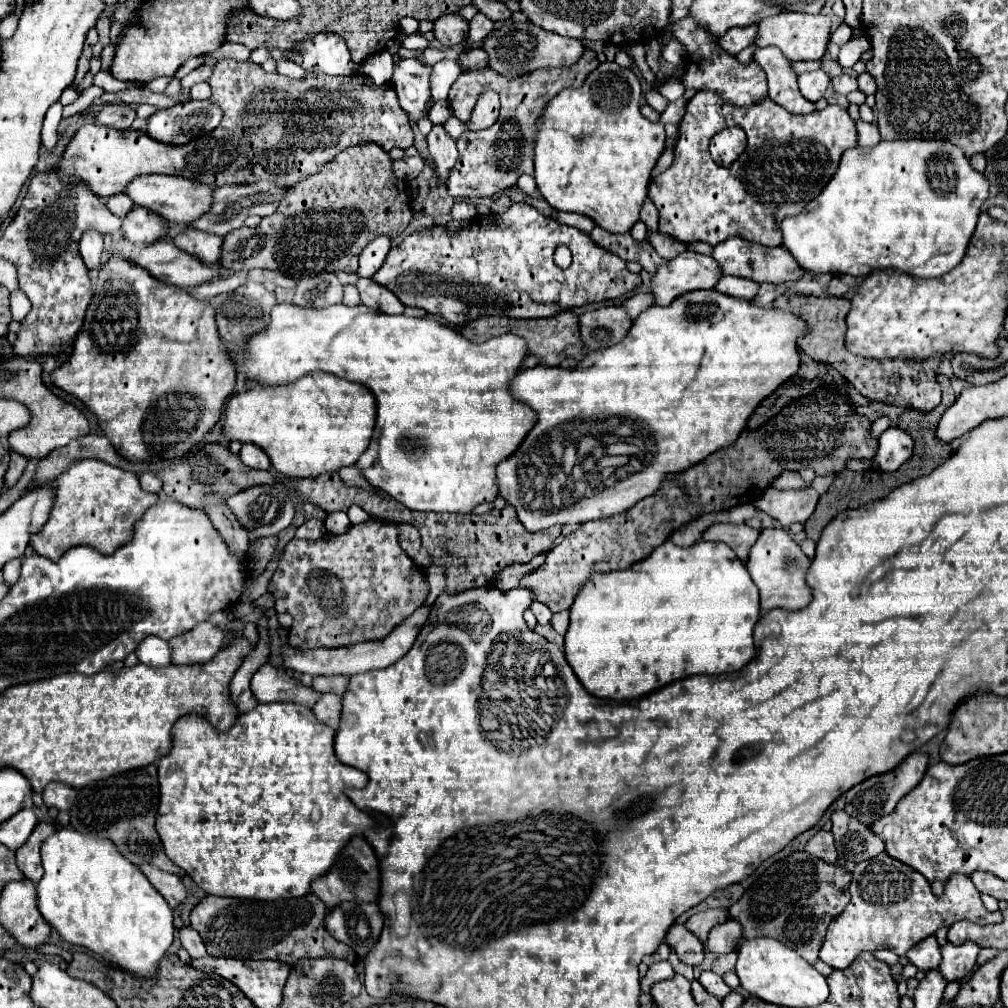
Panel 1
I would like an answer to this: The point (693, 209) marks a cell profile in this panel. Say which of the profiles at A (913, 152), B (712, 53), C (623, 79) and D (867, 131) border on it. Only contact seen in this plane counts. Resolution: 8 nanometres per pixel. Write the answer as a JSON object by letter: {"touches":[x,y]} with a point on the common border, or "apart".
{"A":{"touches":[814,197]},"B":{"touches":[731,103]},"C":{"touches":[648,187]},"D":{"touches":[857,133]}}

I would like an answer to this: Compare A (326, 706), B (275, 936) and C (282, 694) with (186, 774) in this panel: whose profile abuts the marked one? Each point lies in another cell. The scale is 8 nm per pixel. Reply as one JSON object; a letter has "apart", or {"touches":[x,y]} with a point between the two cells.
{"A":{"touches":[322,721]},"B":{"touches":[257,899]},"C":{"touches":[287,701]}}

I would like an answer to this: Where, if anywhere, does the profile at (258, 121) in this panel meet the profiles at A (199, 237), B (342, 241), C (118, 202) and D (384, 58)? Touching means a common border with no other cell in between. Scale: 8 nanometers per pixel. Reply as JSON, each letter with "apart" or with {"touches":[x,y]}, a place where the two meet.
{"A":"apart","B":{"touches":[335,157]},"C":{"touches":[115,194]},"D":{"touches":[372,81]}}

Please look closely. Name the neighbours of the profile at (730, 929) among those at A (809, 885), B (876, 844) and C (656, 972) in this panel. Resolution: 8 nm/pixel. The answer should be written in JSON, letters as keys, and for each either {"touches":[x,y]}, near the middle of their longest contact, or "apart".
{"A":{"touches":[740,924]},"B":"apart","C":"apart"}

